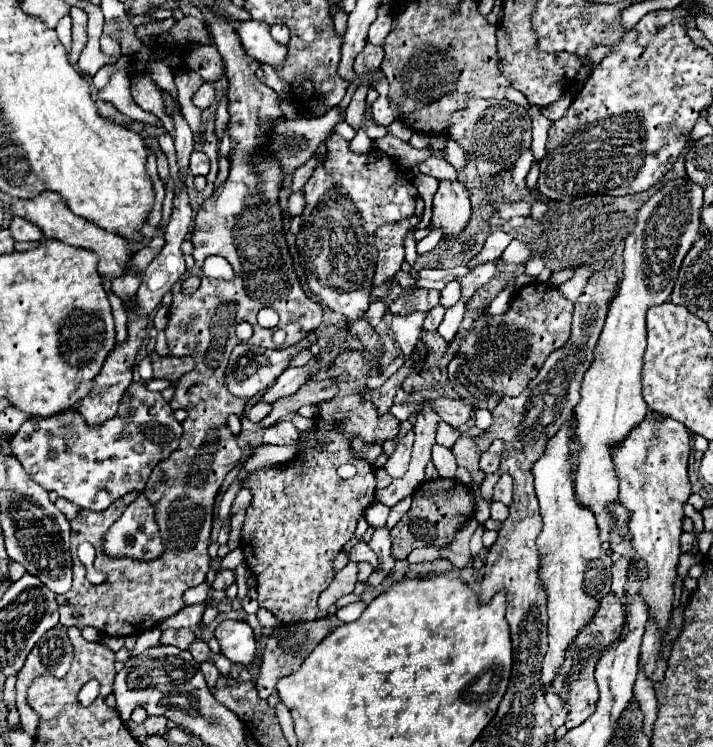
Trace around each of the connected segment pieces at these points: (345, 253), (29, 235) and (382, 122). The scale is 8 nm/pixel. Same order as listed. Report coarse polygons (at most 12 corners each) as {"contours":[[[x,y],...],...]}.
{"contours":[[[339,134],[303,188],[295,248],[309,290],[373,358],[373,232],[417,190]],[[13,218],[11,234],[15,240],[43,240],[41,228],[25,218]],[[381,96],[373,108],[375,124],[387,128],[395,120],[389,100]]]}

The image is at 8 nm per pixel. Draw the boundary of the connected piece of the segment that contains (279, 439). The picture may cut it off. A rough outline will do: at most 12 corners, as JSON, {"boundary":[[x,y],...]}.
{"boundary":[[277,422],[263,432],[263,442],[297,444],[299,430],[291,422]]}

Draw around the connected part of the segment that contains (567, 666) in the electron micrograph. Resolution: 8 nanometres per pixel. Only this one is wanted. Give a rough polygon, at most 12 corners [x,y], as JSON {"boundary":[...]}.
{"boundary":[[615,594],[577,636],[553,690],[569,702],[567,728],[595,712],[593,668],[623,626]]}

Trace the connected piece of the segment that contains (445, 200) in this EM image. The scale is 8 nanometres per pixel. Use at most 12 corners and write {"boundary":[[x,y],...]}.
{"boundary":[[439,184],[429,230],[457,238],[471,218],[467,188]]}

